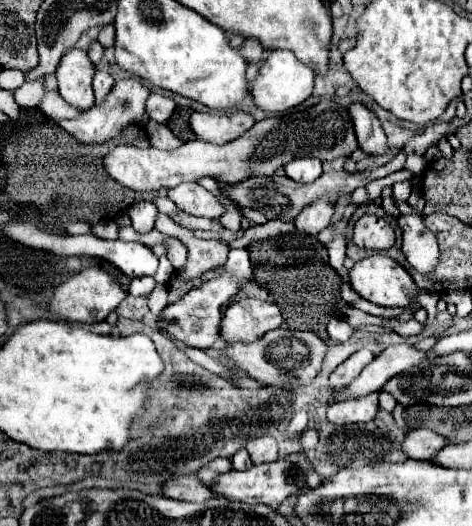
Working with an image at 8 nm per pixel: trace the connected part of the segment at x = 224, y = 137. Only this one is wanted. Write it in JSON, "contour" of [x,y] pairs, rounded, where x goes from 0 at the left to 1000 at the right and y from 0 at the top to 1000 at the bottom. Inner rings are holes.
{"contour":[[[405,215],[400,241],[413,253],[417,264],[439,272],[464,272],[477,276],[511,253],[528,249],[536,241],[540,226],[528,215],[494,215],[494,219],[447,219],[447,215]]]}

